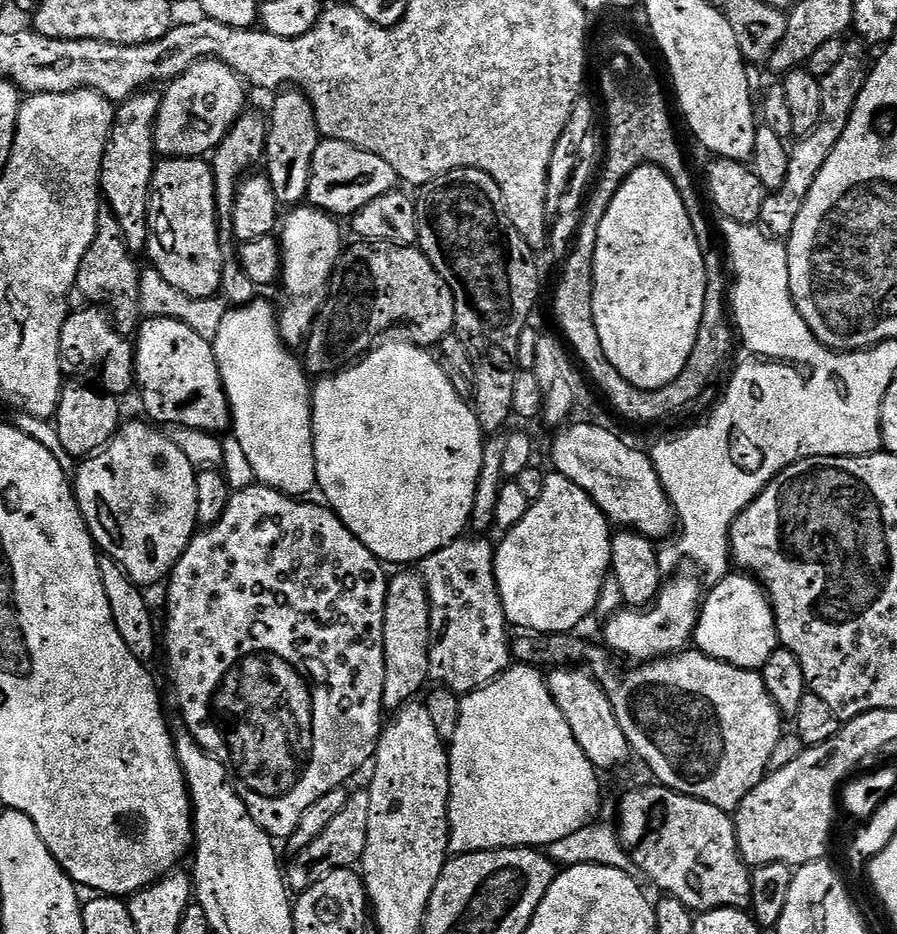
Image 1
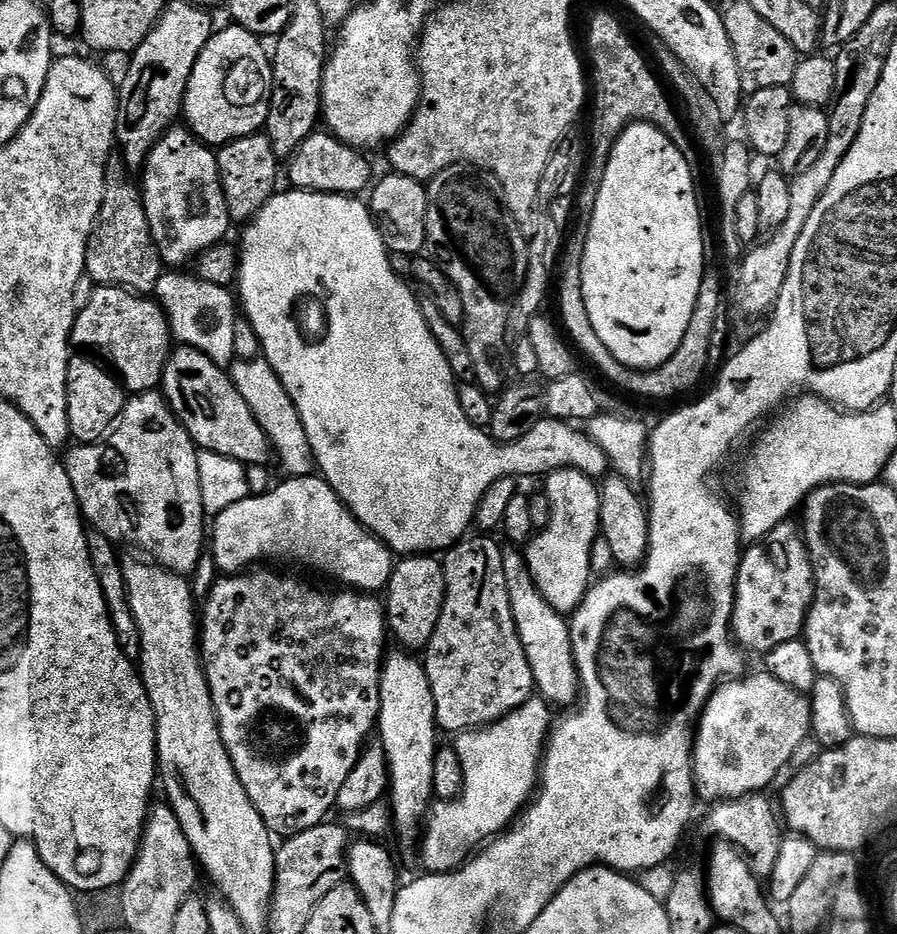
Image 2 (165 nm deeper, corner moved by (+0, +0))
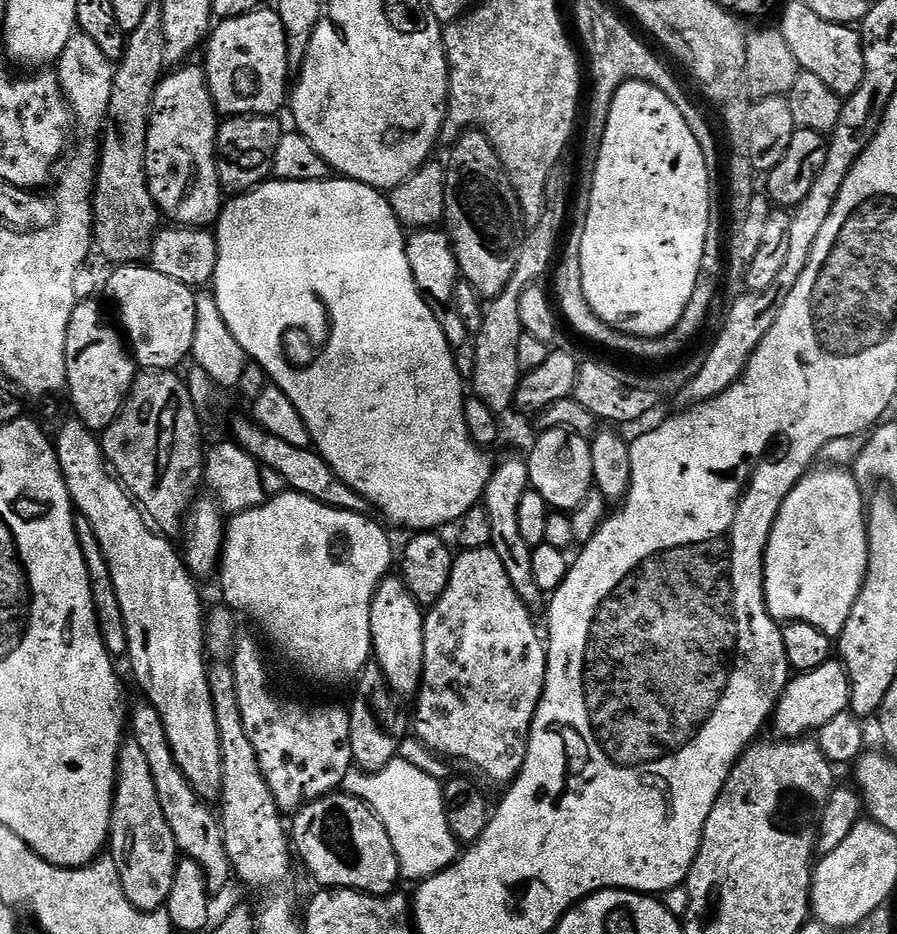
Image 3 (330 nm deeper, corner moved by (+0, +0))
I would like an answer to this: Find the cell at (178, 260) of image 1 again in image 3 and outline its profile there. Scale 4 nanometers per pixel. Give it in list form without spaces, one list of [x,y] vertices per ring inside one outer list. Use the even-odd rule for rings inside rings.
[[[192,63],[173,67],[156,87],[148,119],[144,169],[156,210],[165,221],[182,228],[208,228],[215,225],[222,207],[216,169],[218,113],[203,67]]]

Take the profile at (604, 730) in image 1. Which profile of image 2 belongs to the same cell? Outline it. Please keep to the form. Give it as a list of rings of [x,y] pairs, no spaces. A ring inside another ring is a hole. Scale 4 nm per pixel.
[[[512,546],[505,547],[502,570],[506,570],[510,610],[516,619],[518,638],[522,638],[522,650],[526,650],[526,662],[530,662],[530,670],[534,674],[535,691],[549,705],[571,705],[578,692],[578,677],[572,649],[572,630],[565,613],[559,612],[557,608],[550,606],[550,602],[546,602],[546,598],[542,598],[528,574],[528,561],[523,551]]]

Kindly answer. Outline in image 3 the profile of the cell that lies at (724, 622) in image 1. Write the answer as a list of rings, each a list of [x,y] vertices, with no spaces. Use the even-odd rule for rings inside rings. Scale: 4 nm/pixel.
[[[840,466],[816,471],[809,471],[790,490],[768,534],[764,605],[777,622],[809,624],[838,638],[868,569],[866,496],[851,471]]]

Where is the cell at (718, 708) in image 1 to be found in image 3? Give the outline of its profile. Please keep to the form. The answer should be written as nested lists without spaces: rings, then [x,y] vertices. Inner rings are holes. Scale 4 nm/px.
[[[829,658],[822,666],[809,672],[799,673],[795,678],[789,679],[774,708],[777,732],[775,735],[780,738],[807,737],[811,728],[812,731],[818,730],[826,726],[830,718],[845,715],[849,711],[849,696],[848,674],[844,671],[844,666],[839,659]]]

